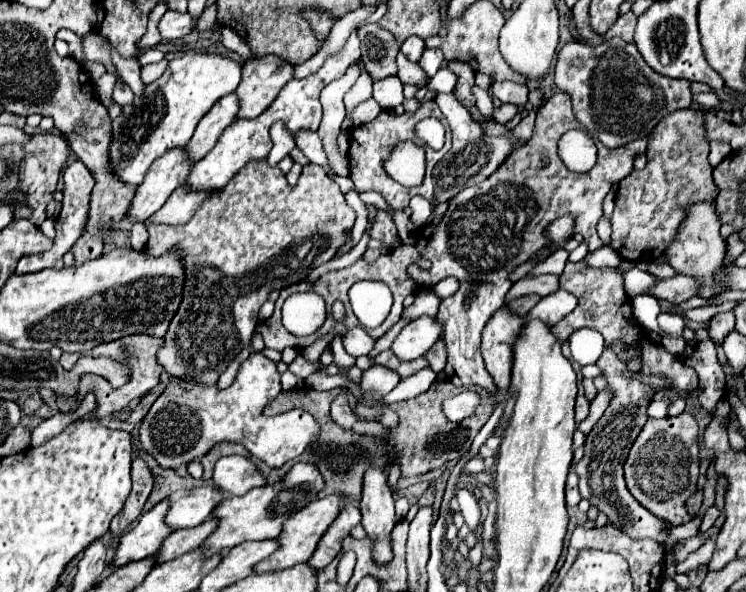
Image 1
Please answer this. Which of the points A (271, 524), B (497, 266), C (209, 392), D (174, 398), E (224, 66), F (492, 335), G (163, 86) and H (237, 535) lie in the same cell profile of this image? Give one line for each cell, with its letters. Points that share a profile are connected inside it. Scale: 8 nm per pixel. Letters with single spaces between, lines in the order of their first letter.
A H
B
C D
E G
F

